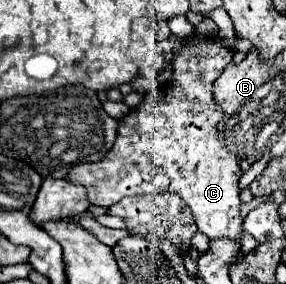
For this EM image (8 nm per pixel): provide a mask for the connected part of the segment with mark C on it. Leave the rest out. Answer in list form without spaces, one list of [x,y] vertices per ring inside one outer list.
[[[214,37],[202,39],[198,45],[182,45],[174,57],[174,79],[170,85],[162,87],[154,97],[149,94],[143,96],[142,102],[136,107],[136,111],[124,115],[118,121],[118,137],[112,149],[96,163],[84,163],[72,169],[68,173],[68,181],[74,185],[82,185],[86,189],[88,201],[92,205],[110,207],[116,201],[140,195],[140,193],[164,193],[172,189],[172,193],[180,195],[186,205],[192,209],[194,223],[198,225],[198,231],[204,233],[208,239],[234,239],[240,241],[242,251],[242,217],[240,217],[240,187],[238,179],[242,175],[240,163],[236,161],[236,155],[232,155],[228,149],[224,149],[224,143],[218,139],[218,121],[222,119],[222,113],[212,99],[212,85],[216,77],[226,69],[226,65],[232,63],[232,49],[224,49],[222,43]]]

